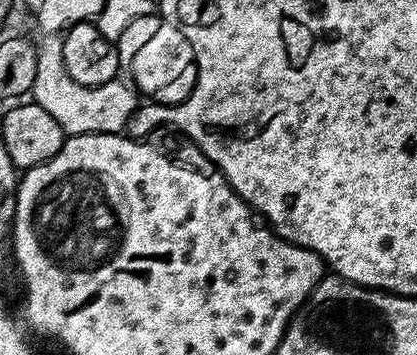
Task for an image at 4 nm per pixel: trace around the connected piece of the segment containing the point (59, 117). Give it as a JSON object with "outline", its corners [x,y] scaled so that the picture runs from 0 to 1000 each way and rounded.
{"outline":[[[98,96],[91,110],[89,214],[72,259],[74,276],[163,380],[228,380],[233,375],[288,375],[305,361],[307,332],[331,299],[329,259],[305,231],[271,228],[242,245],[197,242],[163,211],[146,149],[146,101],[141,96]]]}

